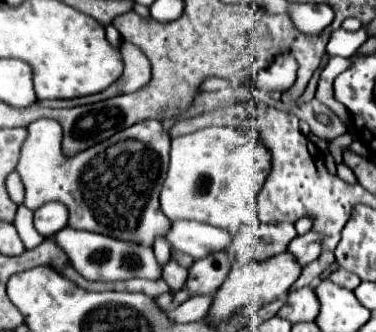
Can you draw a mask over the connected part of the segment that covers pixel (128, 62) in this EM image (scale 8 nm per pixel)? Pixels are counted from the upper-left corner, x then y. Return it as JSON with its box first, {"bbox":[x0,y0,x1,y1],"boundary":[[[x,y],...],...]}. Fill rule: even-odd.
{"bbox":[75,43,151,105],"boundary":[[[123,43],[121,45],[121,53],[123,53],[123,59],[125,59],[125,71],[123,71],[123,75],[109,89],[101,91],[101,93],[87,95],[87,97],[77,97],[75,105],[97,103],[97,101],[105,101],[105,99],[115,97],[115,95],[133,93],[133,91],[139,91],[141,87],[145,87],[151,81],[151,63],[141,53],[139,47],[135,47],[131,43]]]}

